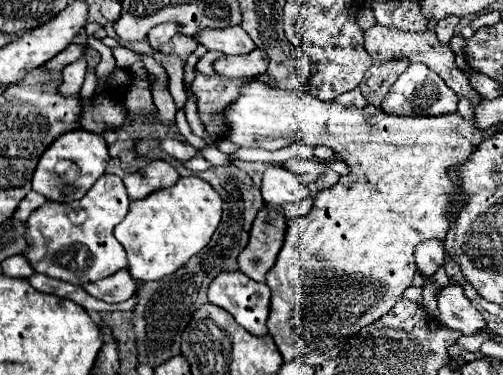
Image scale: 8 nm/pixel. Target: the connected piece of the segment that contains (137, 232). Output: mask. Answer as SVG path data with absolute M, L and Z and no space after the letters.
M182 177L176 185L152 193L152 197L144 197L144 201L132 201L130 211L124 217L122 223L116 225L114 233L116 239L122 243L126 255L128 255L128 271L134 279L140 281L158 281L166 275L172 275L178 271L186 261L196 255L202 247L206 247L220 225L222 219L222 199L220 195L202 179L198 177Z

